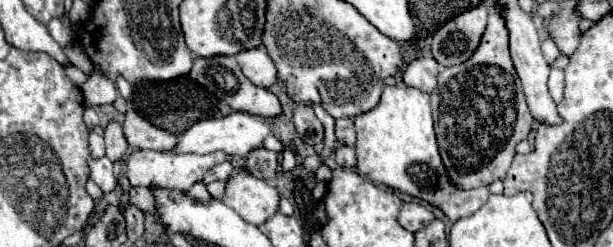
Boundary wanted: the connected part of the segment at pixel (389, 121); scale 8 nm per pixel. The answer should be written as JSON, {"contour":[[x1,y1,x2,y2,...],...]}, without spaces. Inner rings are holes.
{"contour":[[385,85,377,107,353,117,353,123,357,131,357,171,373,183,393,187,401,193,437,205,451,221,475,213,489,199,489,187,457,191,457,187,449,183,449,175,445,175,445,167,437,151,429,93,407,85]]}

